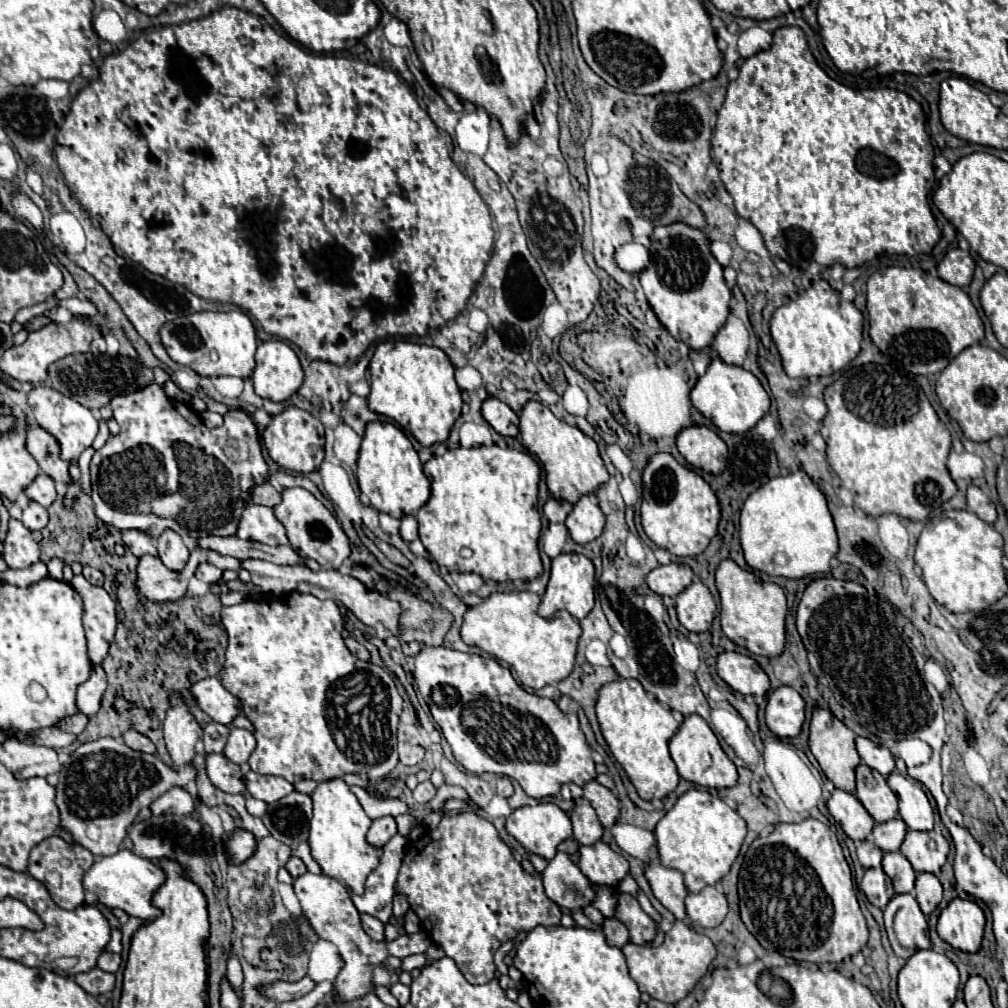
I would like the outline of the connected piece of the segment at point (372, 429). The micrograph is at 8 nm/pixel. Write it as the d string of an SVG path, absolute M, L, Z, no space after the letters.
M392 422L366 424L356 468L356 480L362 494L370 498L370 506L394 518L414 514L418 508L426 504L430 496L430 480L422 472L422 462L418 458L418 452L414 450L408 436Z

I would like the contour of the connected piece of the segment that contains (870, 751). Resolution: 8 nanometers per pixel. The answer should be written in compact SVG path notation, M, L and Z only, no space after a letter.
M864 736L856 738L856 748L858 748L858 754L860 754L862 762L866 762L870 768L878 770L882 776L888 776L896 768L894 756L888 748L880 746L880 744L874 744L872 740L868 740Z

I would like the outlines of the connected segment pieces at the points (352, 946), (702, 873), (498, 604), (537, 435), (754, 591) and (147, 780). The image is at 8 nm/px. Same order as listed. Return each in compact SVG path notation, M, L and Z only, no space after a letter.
M306 872L302 878L294 880L294 892L296 892L296 896L302 904L302 910L308 918L308 922L316 930L316 934L324 940L330 940L338 948L338 954L344 962L342 970L338 972L336 982L334 982L334 1000L336 1002L352 1002L352 1000L358 1000L358 998L366 996L368 992L372 992L374 990L372 972L374 972L376 964L382 964L382 960L386 960L388 956L406 958L410 954L424 954L432 946L426 932L402 934L402 936L398 936L396 940L392 940L388 944L374 942L364 932L360 914L358 914L352 898L350 898L346 886L342 886L334 878L326 878L322 874Z
M694 788L680 796L674 808L666 812L658 822L654 836L662 866L682 872L686 888L698 894L706 886L716 886L730 872L746 836L746 822L736 810L726 806L708 790Z
M502 592L484 598L480 604L468 608L460 636L466 644L478 646L498 660L510 664L520 682L528 688L540 690L548 684L558 684L576 664L576 644L582 634L580 622L570 612L560 610L552 618L538 616L540 596L532 592Z
M528 402L520 414L520 436L518 440L528 448L528 452L534 452L544 470L546 470L546 484L556 500L564 500L570 504L576 504L582 496L594 494L602 484L610 480L610 474L606 470L606 464L600 456L600 450L596 442L582 434L576 426L566 424L564 420L558 420L546 406L540 402Z
M722 560L716 570L716 588L720 592L722 632L736 644L754 654L778 656L784 648L784 618L788 612L784 590L778 584L758 578L732 560Z
M100 738L96 742L80 744L70 754L70 760L66 762L66 766L62 766L58 778L60 778L60 782L56 786L56 790L58 790L56 804L60 808L62 826L66 826L66 830L70 830L74 842L88 848L94 856L108 856L108 854L116 854L120 850L120 844L126 836L126 826L130 826L130 822L136 820L136 816L142 808L150 806L154 802L154 798L162 796L170 788L186 786L188 782L196 780L198 772L190 764L186 766L186 770L170 768L158 756L136 752L136 750L128 748L120 738Z

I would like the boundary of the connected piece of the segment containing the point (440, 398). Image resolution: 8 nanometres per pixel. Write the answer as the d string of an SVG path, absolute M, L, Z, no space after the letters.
M386 340L376 346L370 360L368 408L398 422L422 446L444 442L462 412L462 390L454 378L454 364L436 346Z

